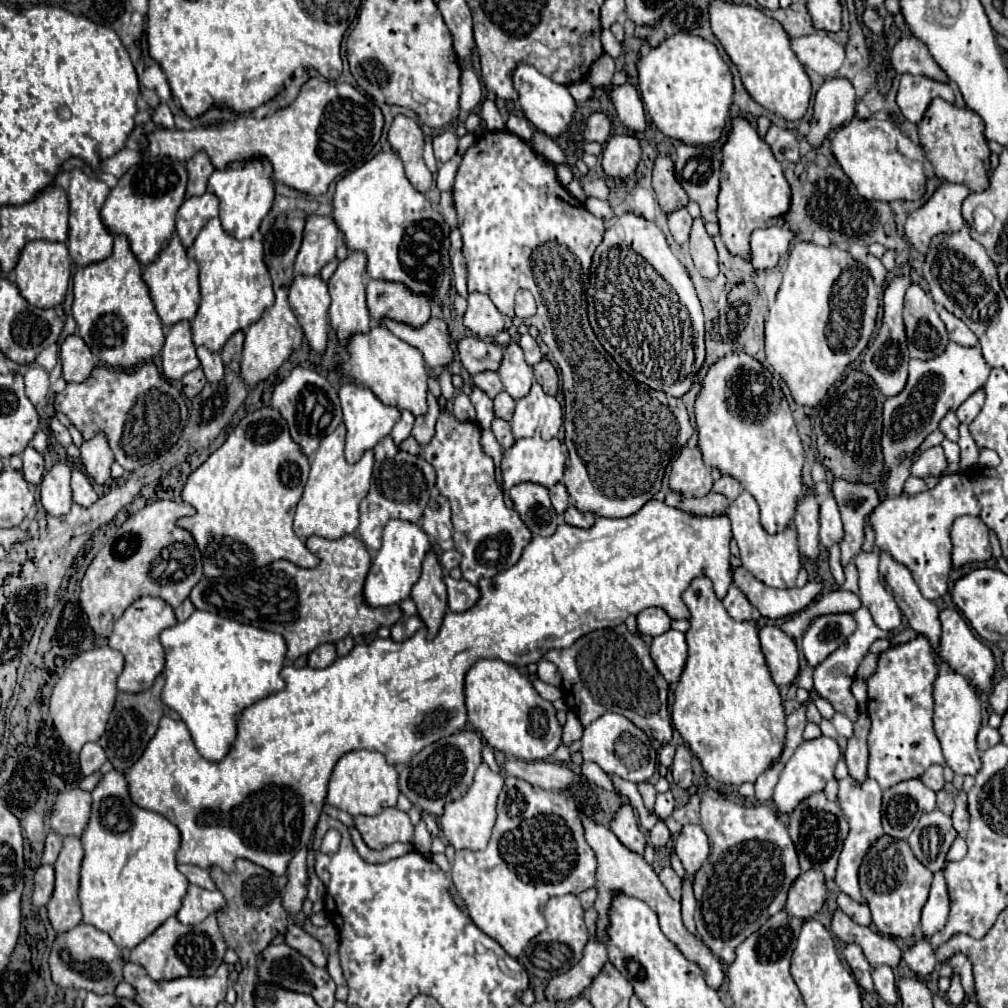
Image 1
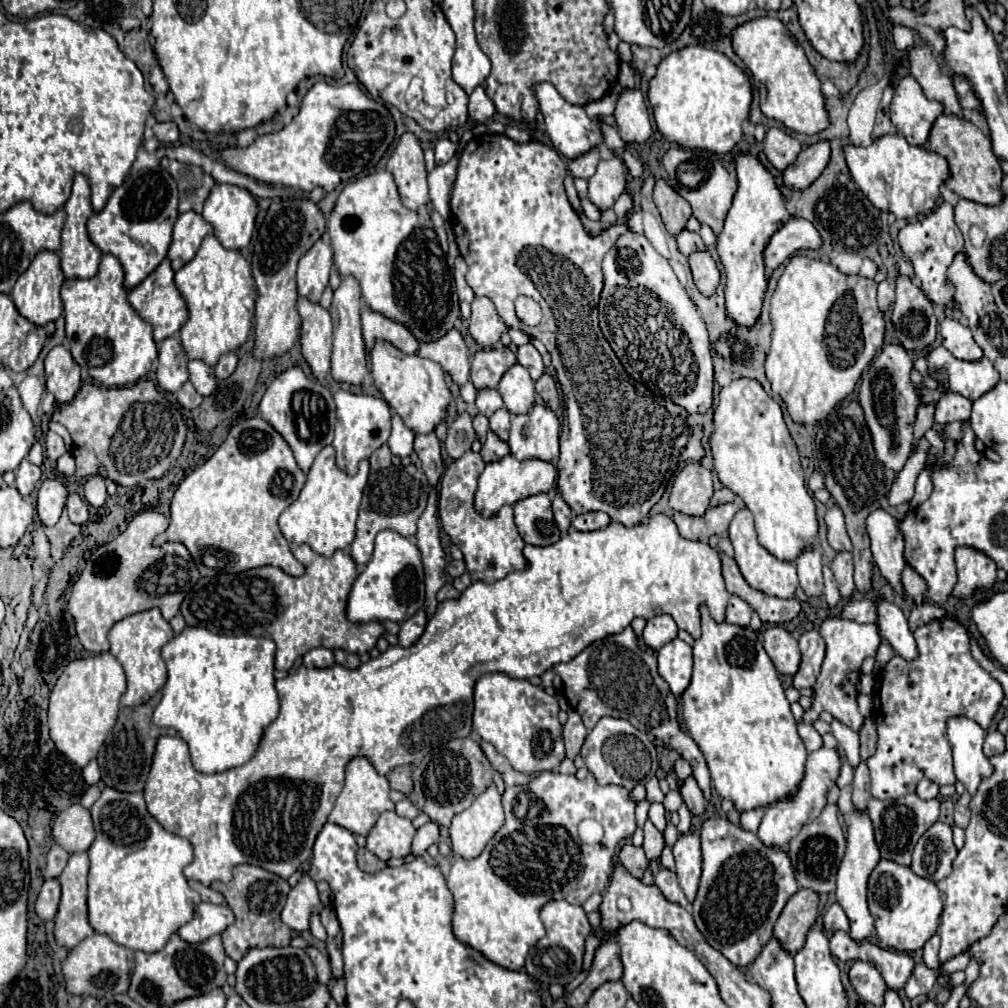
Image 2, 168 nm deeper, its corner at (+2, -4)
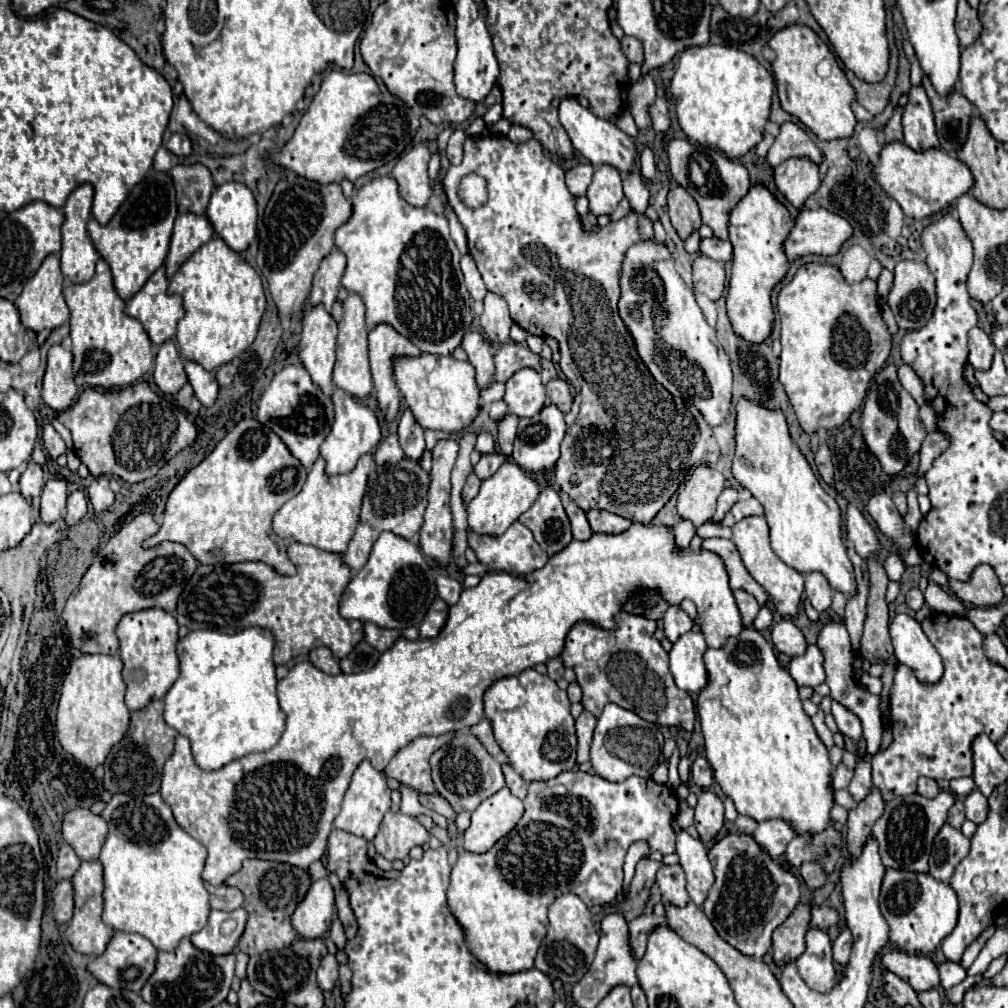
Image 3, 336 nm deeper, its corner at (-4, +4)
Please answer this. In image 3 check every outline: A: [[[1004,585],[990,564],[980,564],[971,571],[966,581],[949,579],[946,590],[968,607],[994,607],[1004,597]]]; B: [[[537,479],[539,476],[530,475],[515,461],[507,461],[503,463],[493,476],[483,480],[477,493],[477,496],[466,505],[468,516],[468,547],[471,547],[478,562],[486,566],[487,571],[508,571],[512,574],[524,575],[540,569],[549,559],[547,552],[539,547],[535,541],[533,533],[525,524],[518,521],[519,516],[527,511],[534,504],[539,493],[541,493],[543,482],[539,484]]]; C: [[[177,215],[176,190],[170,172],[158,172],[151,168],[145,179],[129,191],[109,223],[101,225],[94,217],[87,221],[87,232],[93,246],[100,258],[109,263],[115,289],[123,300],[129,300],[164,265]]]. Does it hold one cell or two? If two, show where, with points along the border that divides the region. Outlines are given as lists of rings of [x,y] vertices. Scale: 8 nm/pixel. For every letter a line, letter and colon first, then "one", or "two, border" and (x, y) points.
A: one
B: two, border (517, 521), (511, 523), (497, 535), (479, 534), (468, 527)
C: one

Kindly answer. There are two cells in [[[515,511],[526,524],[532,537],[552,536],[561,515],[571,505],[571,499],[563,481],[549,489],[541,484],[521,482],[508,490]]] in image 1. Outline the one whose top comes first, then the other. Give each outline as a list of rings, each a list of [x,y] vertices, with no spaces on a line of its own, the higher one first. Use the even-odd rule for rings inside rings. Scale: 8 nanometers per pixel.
[[[563,481],[557,482],[548,489],[553,508],[559,517],[564,514],[565,509],[571,505],[571,499]]]
[[[521,482],[508,491],[515,511],[531,531],[532,537],[554,534],[560,517],[552,506],[548,488],[541,484]]]

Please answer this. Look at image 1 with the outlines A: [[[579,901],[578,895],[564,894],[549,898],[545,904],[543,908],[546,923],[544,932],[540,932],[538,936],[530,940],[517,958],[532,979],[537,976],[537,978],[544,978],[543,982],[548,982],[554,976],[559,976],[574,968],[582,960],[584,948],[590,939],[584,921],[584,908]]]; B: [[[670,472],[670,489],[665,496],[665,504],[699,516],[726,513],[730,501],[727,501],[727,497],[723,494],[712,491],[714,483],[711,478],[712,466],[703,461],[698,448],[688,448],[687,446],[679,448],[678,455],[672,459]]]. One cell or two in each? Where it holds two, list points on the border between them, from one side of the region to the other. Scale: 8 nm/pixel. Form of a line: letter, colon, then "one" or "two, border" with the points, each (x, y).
A: one
B: two, border (670, 489), (679, 491), (686, 496), (702, 496), (712, 491)

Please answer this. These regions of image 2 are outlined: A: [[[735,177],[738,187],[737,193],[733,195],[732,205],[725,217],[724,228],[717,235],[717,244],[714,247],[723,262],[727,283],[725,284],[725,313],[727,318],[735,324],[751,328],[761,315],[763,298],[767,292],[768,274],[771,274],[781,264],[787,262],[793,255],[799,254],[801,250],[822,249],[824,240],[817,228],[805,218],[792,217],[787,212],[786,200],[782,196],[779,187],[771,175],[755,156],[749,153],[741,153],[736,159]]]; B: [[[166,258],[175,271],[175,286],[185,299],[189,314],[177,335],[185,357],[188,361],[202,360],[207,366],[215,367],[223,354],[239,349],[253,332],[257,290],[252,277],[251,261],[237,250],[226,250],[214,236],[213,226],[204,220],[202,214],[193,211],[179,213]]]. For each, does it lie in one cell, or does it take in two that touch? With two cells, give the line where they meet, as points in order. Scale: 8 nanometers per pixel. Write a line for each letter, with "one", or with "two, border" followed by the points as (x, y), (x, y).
A: two, border (791, 216), (770, 238), (762, 251), (767, 274)
B: two, border (213, 235), (209, 234), (202, 241), (193, 257), (175, 271)

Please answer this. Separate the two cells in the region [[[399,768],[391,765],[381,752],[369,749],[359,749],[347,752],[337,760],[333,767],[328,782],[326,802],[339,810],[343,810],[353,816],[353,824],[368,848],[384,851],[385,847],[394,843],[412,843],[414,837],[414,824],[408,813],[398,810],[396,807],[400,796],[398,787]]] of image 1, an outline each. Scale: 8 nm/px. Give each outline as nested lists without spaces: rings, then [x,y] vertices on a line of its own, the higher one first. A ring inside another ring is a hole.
[[[359,749],[347,752],[337,760],[333,767],[331,777],[328,782],[326,802],[339,810],[351,814],[351,816],[376,816],[385,808],[396,807],[398,797],[400,796],[398,787],[399,768],[391,765],[381,752],[371,751],[369,749]]]
[[[397,807],[385,808],[376,816],[354,816],[353,824],[372,850],[384,851],[394,843],[412,843],[414,837],[414,824],[408,813]]]

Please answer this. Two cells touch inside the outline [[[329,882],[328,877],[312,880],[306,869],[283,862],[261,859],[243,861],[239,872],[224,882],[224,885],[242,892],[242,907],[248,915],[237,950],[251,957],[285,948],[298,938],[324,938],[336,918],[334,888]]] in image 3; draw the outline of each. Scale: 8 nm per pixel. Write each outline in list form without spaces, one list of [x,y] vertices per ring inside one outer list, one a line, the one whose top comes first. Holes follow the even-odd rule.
[[[261,859],[243,861],[239,872],[229,876],[224,882],[224,885],[238,888],[242,892],[242,907],[248,915],[237,950],[251,957],[269,950],[285,948],[298,939],[299,935],[291,925],[291,916],[307,895],[311,881],[306,869],[291,864]]]
[[[329,878],[312,880],[307,895],[291,916],[291,925],[301,939],[322,939],[336,918],[334,888]]]

